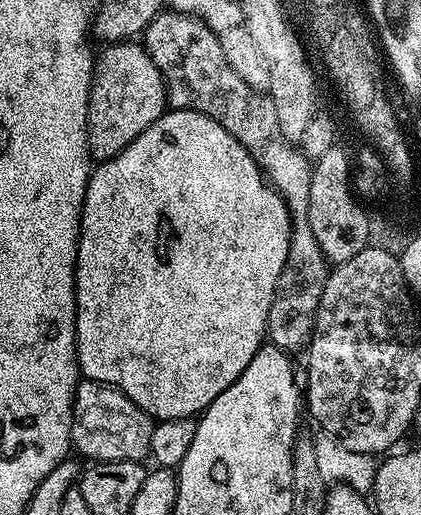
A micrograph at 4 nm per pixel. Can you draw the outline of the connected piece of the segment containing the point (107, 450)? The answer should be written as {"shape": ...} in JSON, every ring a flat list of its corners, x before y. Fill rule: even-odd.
{"shape":[[80,379,75,387,75,409,73,410,73,426,71,427,71,443,74,451,80,457,88,456,91,462,106,462,109,460,137,460,142,461,151,450,152,417,141,410,118,388,111,388,108,384,99,384,96,380]]}

